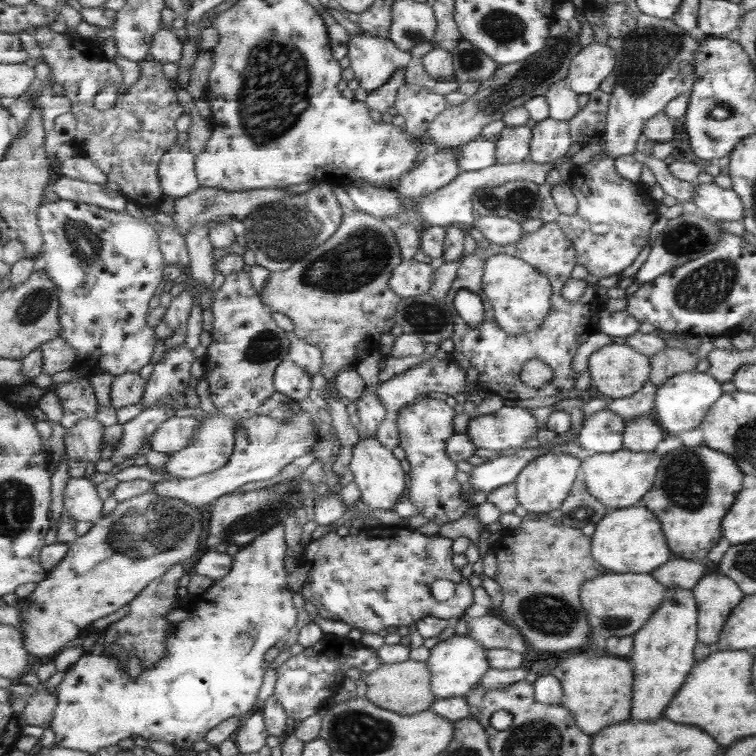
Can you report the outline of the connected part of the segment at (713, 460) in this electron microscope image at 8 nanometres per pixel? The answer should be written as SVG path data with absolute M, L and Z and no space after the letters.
M705 445L693 447L681 446L671 452L662 453L661 462L656 471L647 494L641 498L641 504L650 510L661 524L665 542L673 554L681 558L703 558L710 548L721 538L720 522L727 509L735 500L735 494L741 490L743 474L739 471L736 462L726 454L709 448Z

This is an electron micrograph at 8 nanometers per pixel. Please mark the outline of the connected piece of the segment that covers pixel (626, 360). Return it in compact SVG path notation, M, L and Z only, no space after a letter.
M609 343L603 348L595 350L586 364L586 370L593 388L599 392L609 396L609 398L625 398L633 392L637 392L645 381L648 380L650 364L647 356L636 352L633 348L625 344Z

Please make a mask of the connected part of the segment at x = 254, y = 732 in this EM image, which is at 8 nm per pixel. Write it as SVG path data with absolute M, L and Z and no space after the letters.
M261 709L253 711L252 716L243 722L237 732L236 743L239 752L243 755L257 752L267 744L269 736L265 723L265 713Z

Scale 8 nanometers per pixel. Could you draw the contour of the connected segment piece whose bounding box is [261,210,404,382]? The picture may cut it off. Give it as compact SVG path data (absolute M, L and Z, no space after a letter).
M359 210L346 211L339 231L330 240L293 264L289 270L272 272L273 276L267 280L267 286L261 292L262 302L269 310L291 318L294 322L294 337L318 346L325 361L320 374L336 382L339 372L357 370L357 362L363 352L379 352L381 336L389 334L398 323L398 306L403 298L389 287L389 280L403 261L396 232L385 224L385 220Z

